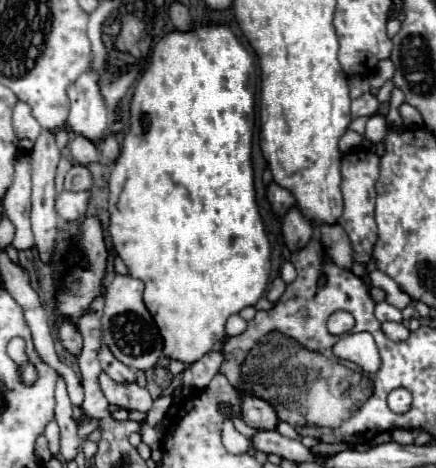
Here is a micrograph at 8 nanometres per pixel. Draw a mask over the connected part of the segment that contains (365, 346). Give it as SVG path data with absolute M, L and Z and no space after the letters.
M343 333L333 345L333 355L357 363L367 373L375 373L381 367L379 349L371 333Z

